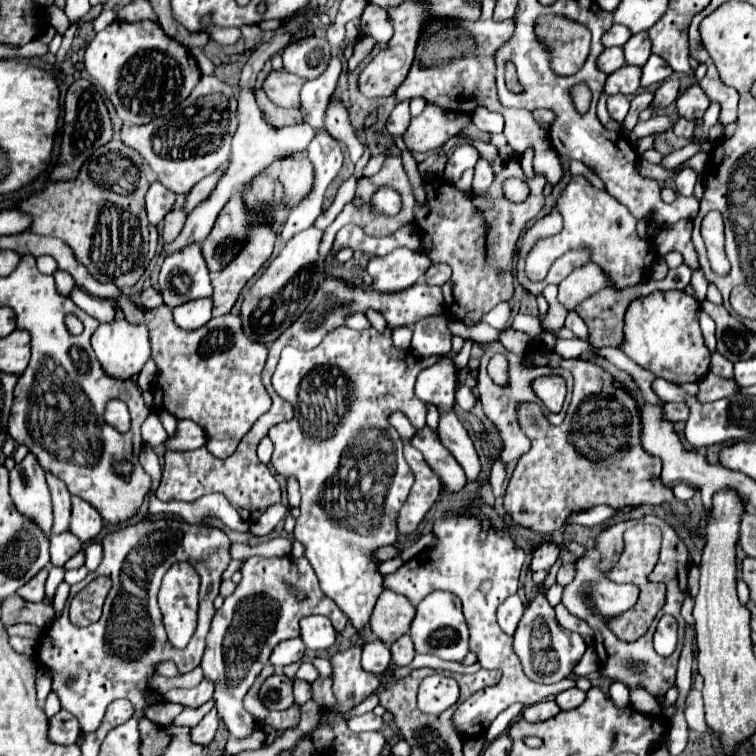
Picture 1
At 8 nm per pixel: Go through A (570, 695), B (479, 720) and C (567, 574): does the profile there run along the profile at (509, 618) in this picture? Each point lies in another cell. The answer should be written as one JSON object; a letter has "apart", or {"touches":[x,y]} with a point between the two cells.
{"A":"apart","B":{"touches":[497,620]},"C":"apart"}

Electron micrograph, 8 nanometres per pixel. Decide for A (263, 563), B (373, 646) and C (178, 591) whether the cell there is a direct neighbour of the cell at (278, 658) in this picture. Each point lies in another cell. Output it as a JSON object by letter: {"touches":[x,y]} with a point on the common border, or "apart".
{"A":{"touches":[278,643]},"B":"apart","C":"apart"}

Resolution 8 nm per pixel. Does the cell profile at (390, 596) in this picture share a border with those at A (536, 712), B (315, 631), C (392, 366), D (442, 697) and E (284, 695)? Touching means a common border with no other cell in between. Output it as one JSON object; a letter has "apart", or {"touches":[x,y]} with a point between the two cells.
{"A":"apart","B":"apart","C":{"touches":[374,605]},"D":"apart","E":"apart"}

